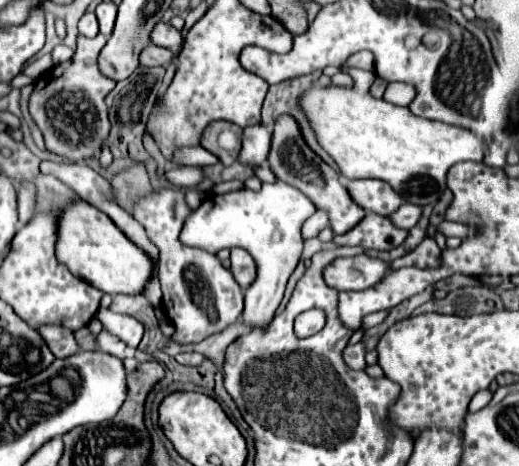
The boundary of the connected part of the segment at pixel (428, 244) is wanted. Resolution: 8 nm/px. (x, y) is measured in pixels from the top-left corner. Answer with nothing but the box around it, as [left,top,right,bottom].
[390,236,442,270]

